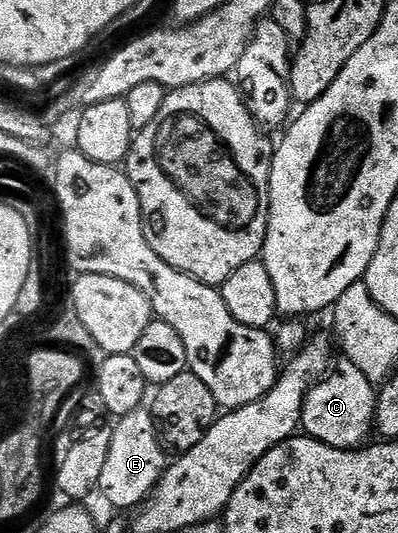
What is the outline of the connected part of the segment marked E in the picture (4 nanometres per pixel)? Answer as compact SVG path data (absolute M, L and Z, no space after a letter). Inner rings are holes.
M141 406L130 414L119 417L112 428L110 454L106 454L106 466L102 466L102 478L98 489L116 510L139 509L156 489L164 474L166 448L156 432L155 418L147 407Z

